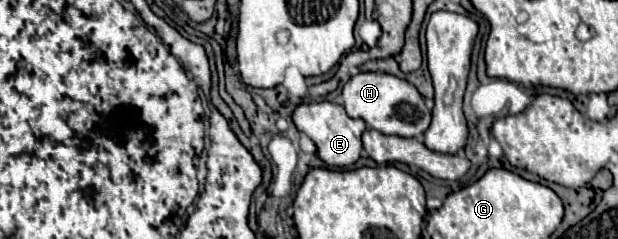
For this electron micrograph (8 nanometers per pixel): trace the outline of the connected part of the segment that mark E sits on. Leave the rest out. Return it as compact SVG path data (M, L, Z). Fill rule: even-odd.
M314 101L314 103L302 103L294 109L292 115L298 131L306 133L318 147L318 157L332 167L348 167L358 161L362 153L362 141L360 135L366 129L366 123L362 119L352 119L346 115L342 105L330 103L330 101Z

